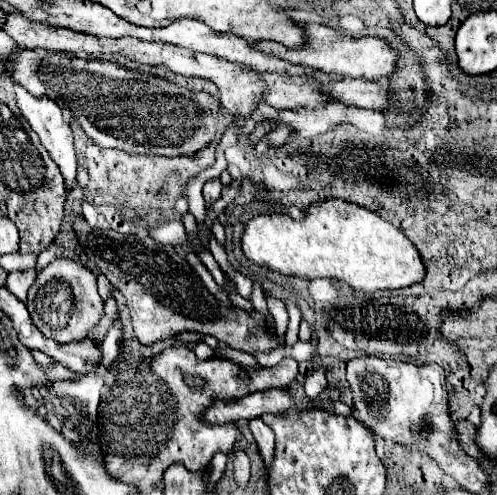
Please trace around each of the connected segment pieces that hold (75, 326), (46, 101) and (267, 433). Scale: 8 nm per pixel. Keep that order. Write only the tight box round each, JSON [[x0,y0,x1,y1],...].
[[25,258,103,344],[13,82,77,188],[249,418,275,470]]

